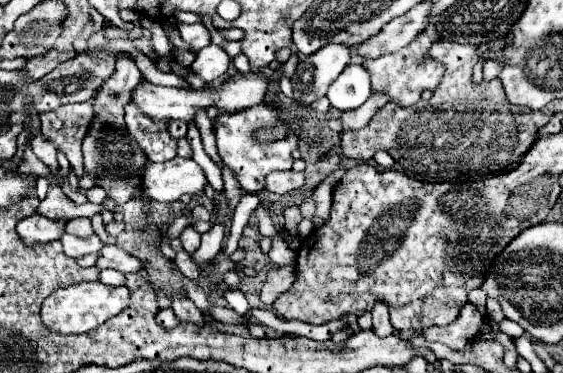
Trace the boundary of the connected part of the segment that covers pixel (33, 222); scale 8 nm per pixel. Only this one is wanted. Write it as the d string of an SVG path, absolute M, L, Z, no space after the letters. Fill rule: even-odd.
M38 212L22 218L16 226L16 232L22 236L24 242L50 242L50 240L60 240L64 234L64 224L66 220L50 220Z

